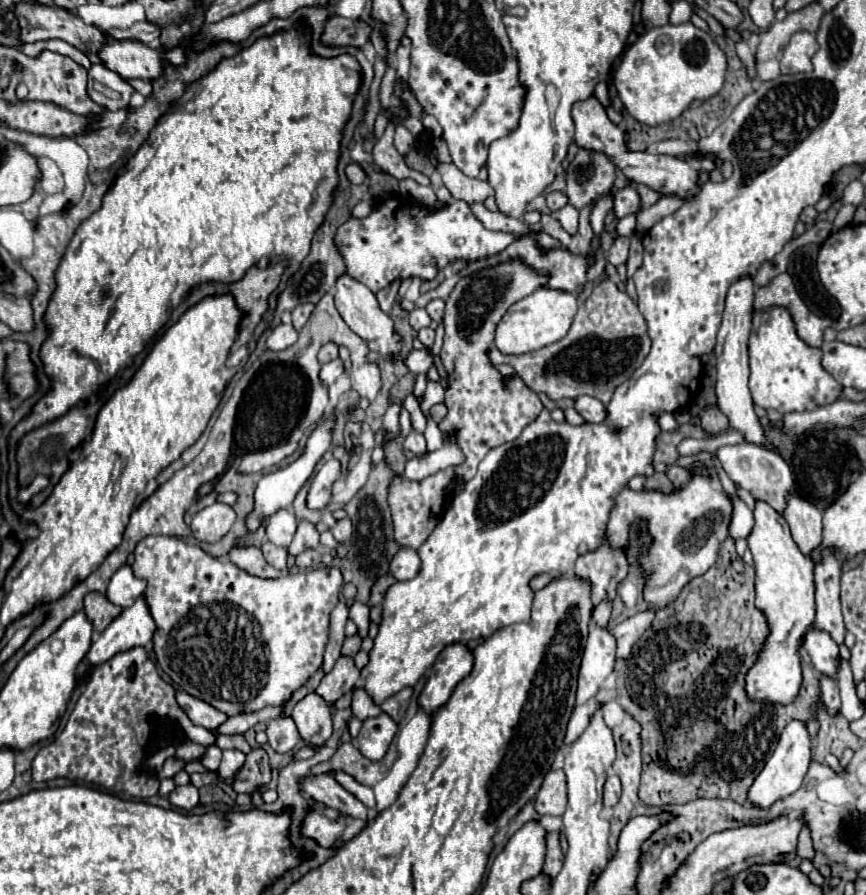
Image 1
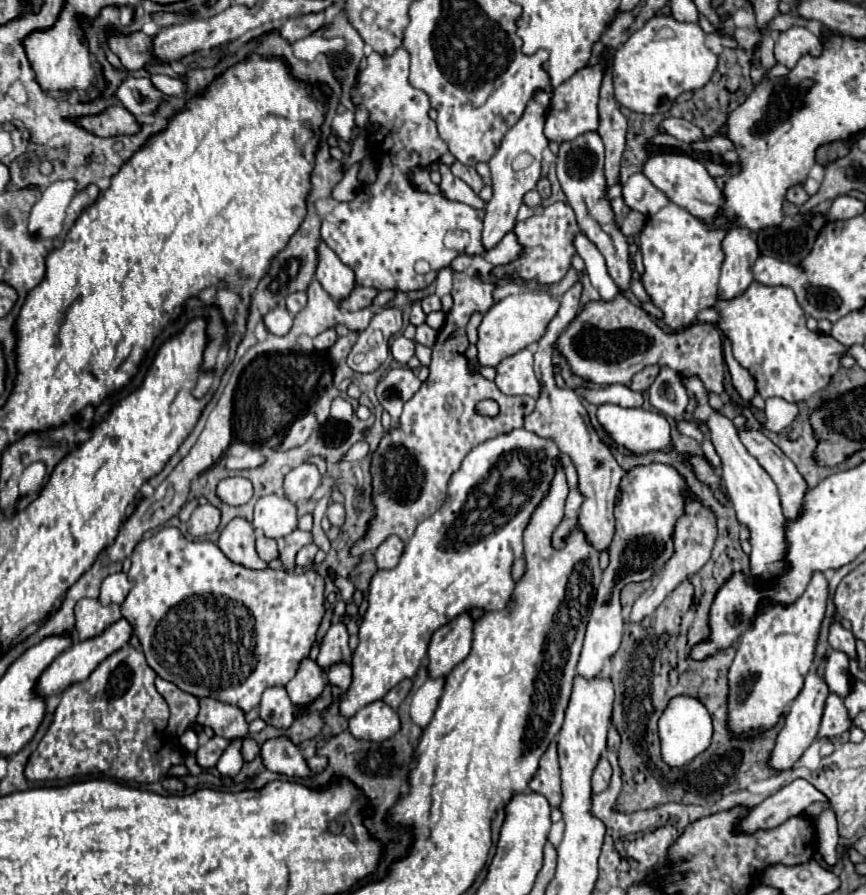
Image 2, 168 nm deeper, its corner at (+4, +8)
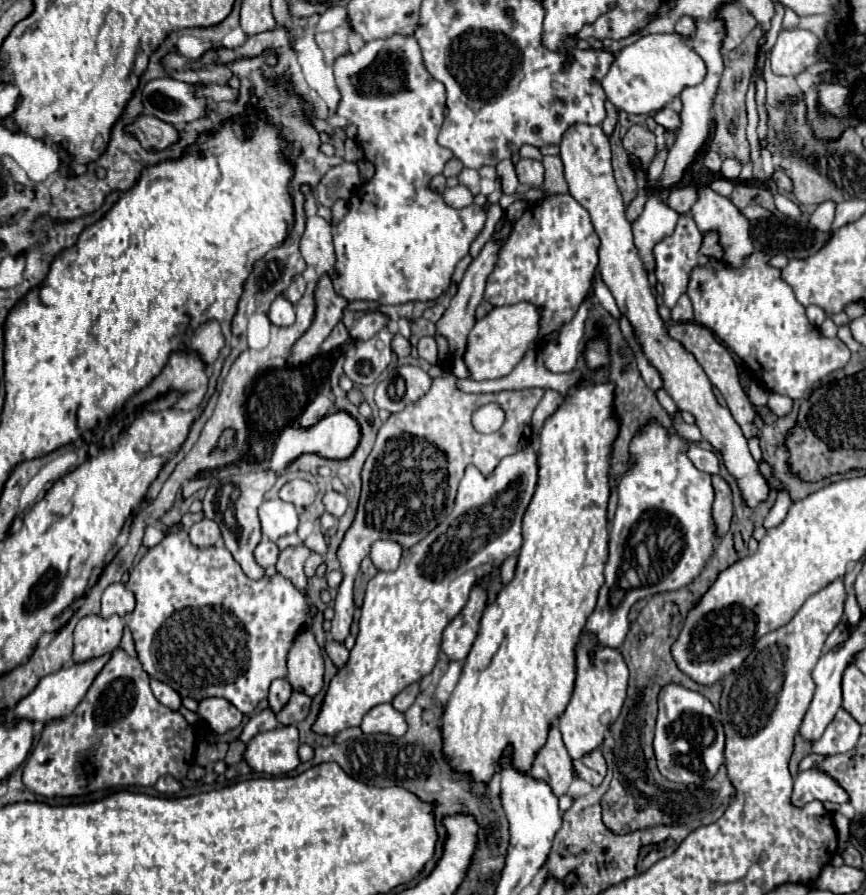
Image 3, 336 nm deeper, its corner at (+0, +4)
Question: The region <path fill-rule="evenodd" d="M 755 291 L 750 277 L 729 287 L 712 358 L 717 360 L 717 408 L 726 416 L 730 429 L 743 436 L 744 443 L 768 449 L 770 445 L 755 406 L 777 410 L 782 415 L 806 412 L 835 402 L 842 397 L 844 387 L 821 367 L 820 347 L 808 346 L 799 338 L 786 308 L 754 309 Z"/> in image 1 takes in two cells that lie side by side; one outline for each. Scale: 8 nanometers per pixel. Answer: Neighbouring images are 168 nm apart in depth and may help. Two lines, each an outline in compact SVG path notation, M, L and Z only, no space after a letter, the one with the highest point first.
M743 277L729 287L712 358L717 360L717 369L714 368L717 408L726 416L730 429L743 436L744 443L768 449L770 445L765 438L764 427L759 421L760 416L756 413L749 388L748 340L752 330L755 291L756 286L750 277Z
M786 308L754 309L748 353L749 388L755 406L785 415L815 410L842 397L844 387L821 367L820 347L808 346L799 338Z

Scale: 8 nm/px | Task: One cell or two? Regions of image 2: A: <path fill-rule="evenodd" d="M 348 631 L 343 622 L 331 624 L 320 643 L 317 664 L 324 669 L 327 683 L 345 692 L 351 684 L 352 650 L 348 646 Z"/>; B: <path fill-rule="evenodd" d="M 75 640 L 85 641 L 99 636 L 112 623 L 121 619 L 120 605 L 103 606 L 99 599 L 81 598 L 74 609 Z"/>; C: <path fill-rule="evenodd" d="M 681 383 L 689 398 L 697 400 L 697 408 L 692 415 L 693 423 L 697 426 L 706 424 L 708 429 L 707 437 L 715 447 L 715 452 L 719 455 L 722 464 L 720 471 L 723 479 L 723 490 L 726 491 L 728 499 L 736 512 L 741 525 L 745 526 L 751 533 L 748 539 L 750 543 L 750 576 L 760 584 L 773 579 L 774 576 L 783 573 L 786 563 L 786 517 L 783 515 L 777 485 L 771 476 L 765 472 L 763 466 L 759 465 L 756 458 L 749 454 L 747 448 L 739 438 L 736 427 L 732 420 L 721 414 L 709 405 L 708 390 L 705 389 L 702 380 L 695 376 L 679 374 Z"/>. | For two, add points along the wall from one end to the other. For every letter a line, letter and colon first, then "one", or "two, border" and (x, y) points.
A: two, border (350, 665), (345, 661), (338, 661), (332, 664), (326, 671)
B: one
C: one

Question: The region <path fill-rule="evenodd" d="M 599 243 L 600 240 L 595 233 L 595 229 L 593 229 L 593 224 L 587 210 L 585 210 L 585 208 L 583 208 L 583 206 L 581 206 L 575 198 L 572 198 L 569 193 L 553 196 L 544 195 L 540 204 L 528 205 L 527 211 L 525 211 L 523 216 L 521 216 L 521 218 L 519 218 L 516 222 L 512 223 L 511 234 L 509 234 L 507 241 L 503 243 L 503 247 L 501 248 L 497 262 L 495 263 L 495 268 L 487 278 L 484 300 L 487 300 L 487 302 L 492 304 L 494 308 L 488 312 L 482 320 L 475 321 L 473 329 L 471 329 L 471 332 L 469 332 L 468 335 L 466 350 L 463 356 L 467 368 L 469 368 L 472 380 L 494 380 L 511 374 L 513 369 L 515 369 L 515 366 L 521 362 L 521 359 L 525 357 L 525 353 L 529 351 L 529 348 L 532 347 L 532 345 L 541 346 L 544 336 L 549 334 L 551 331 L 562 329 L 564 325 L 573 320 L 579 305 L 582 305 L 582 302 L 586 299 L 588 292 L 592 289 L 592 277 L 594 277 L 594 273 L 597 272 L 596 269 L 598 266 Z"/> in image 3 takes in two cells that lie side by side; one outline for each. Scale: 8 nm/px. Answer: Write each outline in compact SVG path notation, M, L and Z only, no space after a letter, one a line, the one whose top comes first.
M569 193L544 195L540 204L529 204L523 216L512 223L511 234L487 278L484 300L493 307L522 301L538 304L542 317L537 346L541 346L544 336L573 320L592 289L599 243L587 210L575 198Z
M522 301L496 306L482 320L476 320L466 342L464 360L472 380L494 380L511 374L532 345L537 345L541 332L541 308Z

